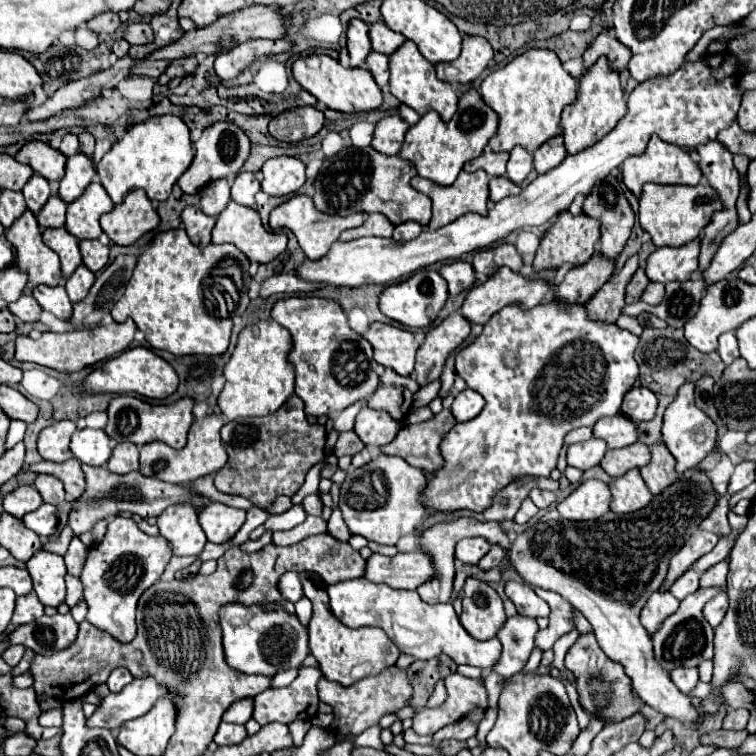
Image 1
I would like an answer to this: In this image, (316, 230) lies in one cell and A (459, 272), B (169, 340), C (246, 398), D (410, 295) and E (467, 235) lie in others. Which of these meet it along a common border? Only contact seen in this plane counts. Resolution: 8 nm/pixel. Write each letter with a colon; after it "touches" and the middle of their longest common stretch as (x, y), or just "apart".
A: apart
B: apart
C: apart
D: apart
E: touches (324, 254)

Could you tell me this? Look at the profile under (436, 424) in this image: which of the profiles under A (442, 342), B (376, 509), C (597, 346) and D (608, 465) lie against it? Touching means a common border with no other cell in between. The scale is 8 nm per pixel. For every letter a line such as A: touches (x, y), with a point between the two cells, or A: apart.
A: apart
B: touches (404, 461)
C: touches (440, 450)
D: apart

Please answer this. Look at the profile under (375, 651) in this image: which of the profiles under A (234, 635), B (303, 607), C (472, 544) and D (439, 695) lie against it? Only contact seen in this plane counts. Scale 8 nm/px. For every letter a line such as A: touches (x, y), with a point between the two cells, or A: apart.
A: touches (307, 641)
B: touches (311, 609)
C: apart
D: apart

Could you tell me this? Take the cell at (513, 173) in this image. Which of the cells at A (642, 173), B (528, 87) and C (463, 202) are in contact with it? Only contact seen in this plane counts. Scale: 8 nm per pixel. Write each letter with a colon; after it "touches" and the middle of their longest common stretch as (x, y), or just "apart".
A: apart
B: touches (523, 148)
C: apart

